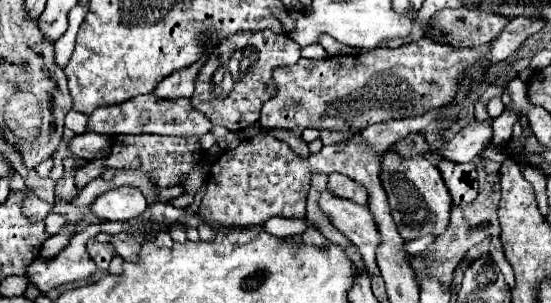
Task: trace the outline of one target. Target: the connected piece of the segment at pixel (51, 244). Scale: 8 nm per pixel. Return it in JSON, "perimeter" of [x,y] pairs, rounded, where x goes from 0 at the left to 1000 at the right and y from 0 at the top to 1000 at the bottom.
{"perimeter":[[[116,746],[113,752],[113,766],[105,766],[102,779],[94,779],[94,785],[87,785],[83,799],[80,799],[80,812],[76,812],[76,825],[73,825],[73,845],[76,851],[98,851],[102,838],[109,838],[120,812],[123,812],[123,799],[127,799],[127,785],[131,785],[131,772],[123,766],[127,752],[134,752],[134,746]]]}

